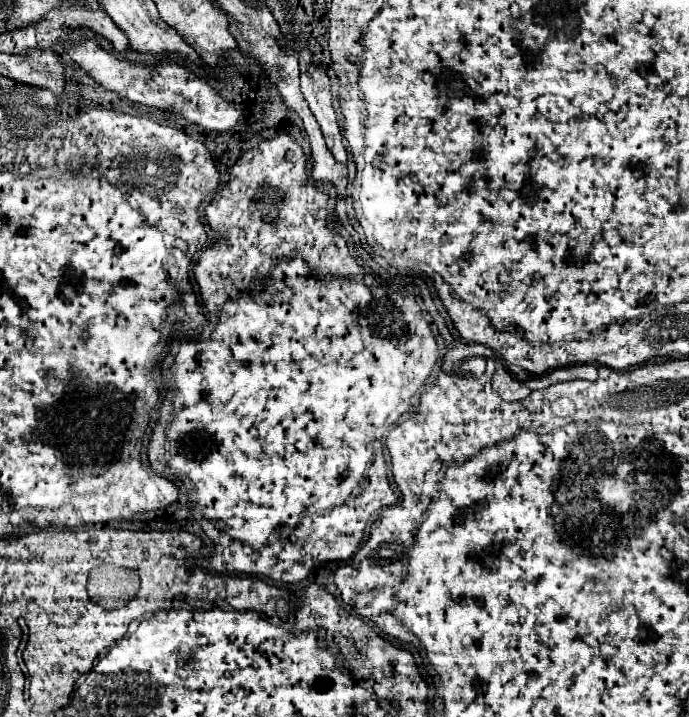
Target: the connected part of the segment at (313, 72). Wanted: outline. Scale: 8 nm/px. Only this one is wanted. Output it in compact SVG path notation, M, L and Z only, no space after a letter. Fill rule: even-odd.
M302 49L302 57L300 57L300 87L302 93L310 105L312 115L316 117L316 121L322 127L324 139L326 139L326 147L330 149L330 153L336 157L336 161L346 163L346 149L342 143L342 131L340 131L340 123L338 123L338 115L334 111L332 105L332 91L330 91L330 81L328 75L322 73L320 69L312 67L308 63L308 59L312 59L312 53L308 49Z

